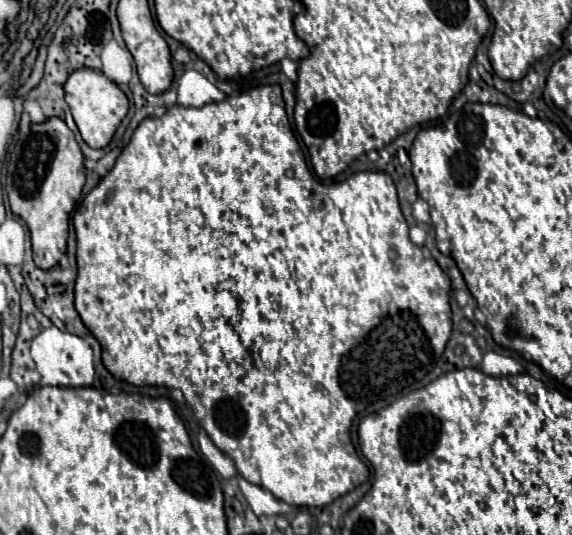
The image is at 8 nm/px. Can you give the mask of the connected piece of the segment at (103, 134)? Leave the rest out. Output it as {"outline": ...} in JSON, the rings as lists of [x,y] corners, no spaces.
{"outline":[[[89,68],[75,70],[69,76],[69,80],[65,84],[65,102],[71,108],[71,114],[79,128],[81,138],[91,148],[105,148],[113,140],[113,134],[115,134],[117,126],[121,124],[121,120],[127,116],[127,108],[129,108],[129,100],[119,90],[119,86],[115,82],[107,80],[107,76],[103,76],[103,72],[95,72]]]}

